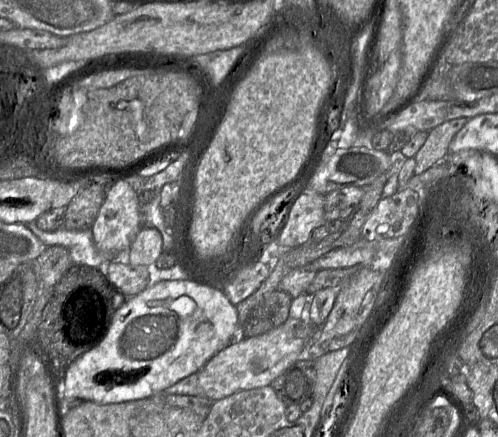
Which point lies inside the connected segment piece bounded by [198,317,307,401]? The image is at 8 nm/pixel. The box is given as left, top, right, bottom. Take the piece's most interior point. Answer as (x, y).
(246, 363)

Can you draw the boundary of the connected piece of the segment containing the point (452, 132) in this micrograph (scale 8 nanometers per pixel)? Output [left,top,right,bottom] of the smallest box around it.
[414,117,469,175]

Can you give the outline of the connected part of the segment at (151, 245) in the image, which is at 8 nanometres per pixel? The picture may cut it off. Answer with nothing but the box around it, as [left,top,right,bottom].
[129,227,163,266]

